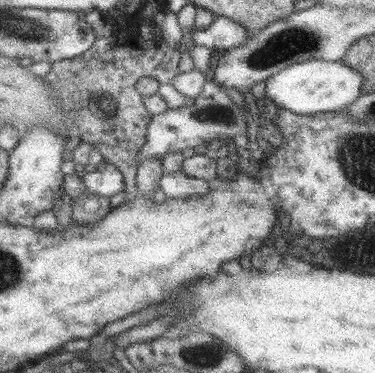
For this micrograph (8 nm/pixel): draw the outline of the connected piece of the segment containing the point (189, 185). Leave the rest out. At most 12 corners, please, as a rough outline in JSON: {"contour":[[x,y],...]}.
{"contour":[[184,172],[164,174],[160,190],[171,200],[209,193],[210,185]]}

